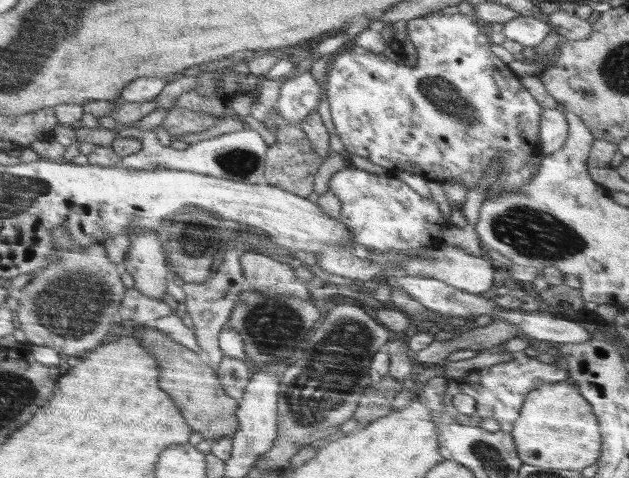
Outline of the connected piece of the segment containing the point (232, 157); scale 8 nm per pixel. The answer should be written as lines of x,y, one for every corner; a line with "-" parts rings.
122,126
116,130
118,137
137,138
142,143
138,152
122,156
121,162
127,167
174,169
225,178
226,180
244,181
248,184
258,184
265,181
267,177
268,164
265,158
269,146
258,131
249,127
241,131
218,135
212,139
198,141
195,144
190,144
184,150
163,146
158,141
156,132
153,129
138,130
132,126

